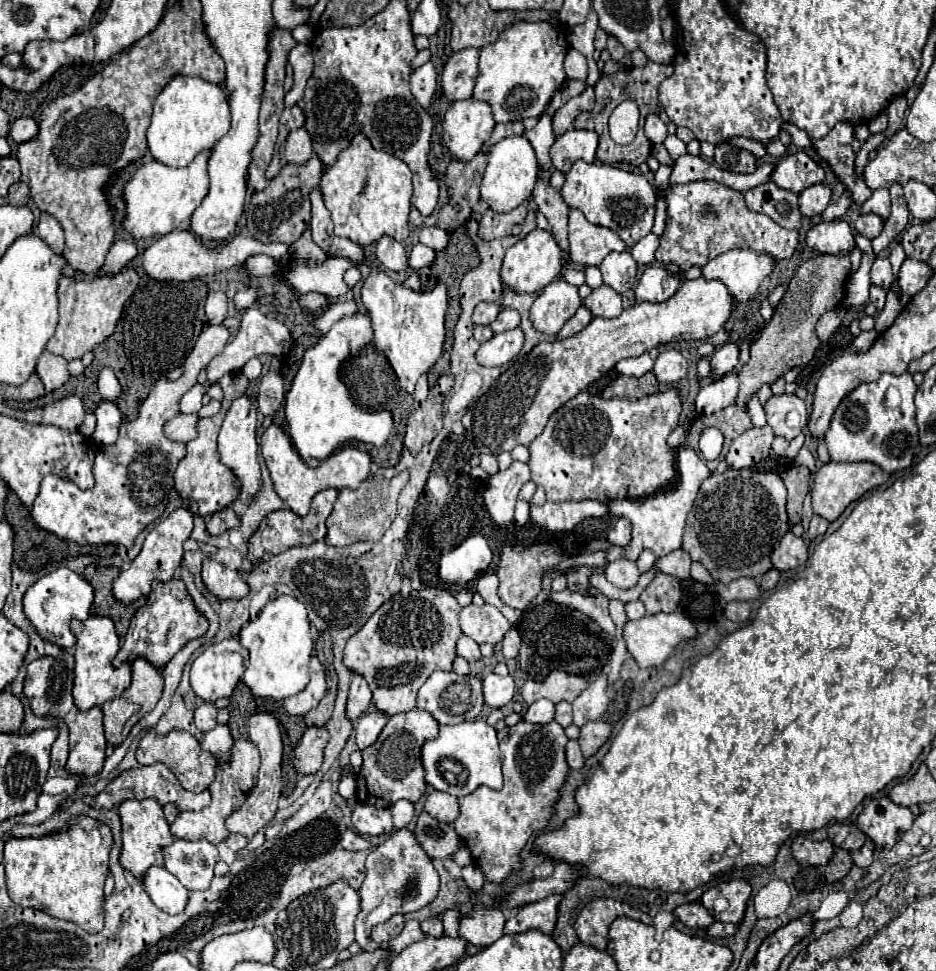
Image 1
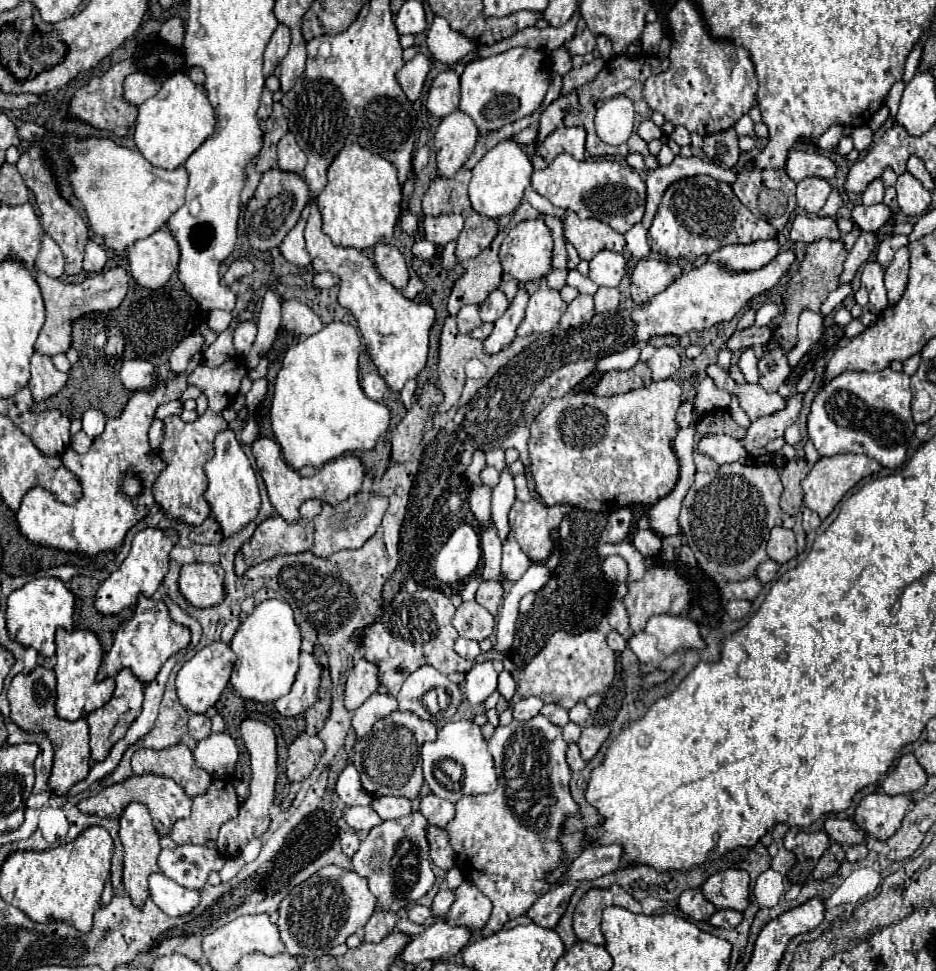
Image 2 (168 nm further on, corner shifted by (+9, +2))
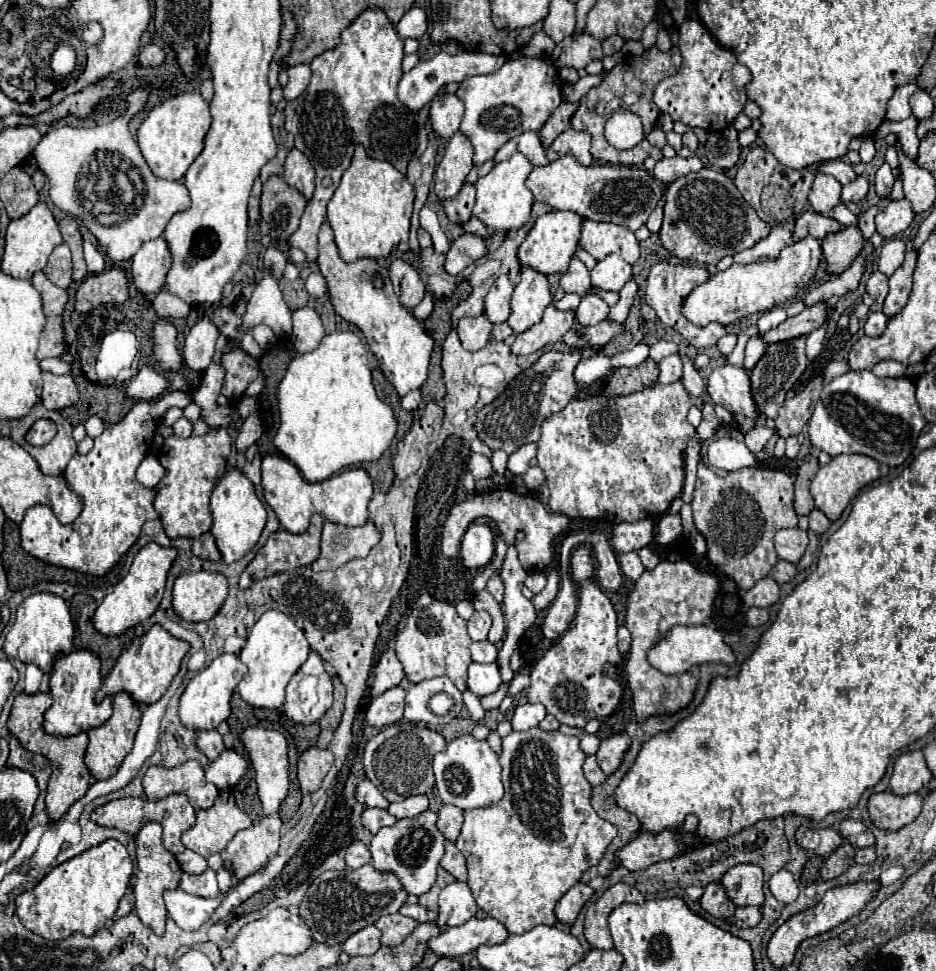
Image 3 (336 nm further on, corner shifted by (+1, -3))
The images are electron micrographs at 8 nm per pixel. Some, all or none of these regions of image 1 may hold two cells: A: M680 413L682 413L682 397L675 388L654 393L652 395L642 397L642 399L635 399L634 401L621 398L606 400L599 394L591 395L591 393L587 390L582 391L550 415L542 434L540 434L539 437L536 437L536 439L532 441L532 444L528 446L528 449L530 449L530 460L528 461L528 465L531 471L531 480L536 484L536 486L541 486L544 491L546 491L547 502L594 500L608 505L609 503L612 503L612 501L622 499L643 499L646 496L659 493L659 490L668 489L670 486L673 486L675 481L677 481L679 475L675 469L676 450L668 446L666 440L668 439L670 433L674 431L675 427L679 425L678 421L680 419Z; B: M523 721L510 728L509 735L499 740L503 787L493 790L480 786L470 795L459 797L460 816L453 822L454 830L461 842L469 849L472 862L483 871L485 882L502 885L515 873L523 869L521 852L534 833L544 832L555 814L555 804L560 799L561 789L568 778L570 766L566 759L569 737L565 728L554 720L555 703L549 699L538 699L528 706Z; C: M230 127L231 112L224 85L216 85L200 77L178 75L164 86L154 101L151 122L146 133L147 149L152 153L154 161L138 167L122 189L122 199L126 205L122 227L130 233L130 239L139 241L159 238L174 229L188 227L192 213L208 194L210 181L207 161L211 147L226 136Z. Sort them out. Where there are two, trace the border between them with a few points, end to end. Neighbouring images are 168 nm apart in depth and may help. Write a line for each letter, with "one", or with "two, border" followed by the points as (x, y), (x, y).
A: one
B: two, border (553, 720), (542, 724), (523, 721)
C: two, border (210, 150), (202, 150), (190, 162), (180, 167), (172, 167), (154, 160)

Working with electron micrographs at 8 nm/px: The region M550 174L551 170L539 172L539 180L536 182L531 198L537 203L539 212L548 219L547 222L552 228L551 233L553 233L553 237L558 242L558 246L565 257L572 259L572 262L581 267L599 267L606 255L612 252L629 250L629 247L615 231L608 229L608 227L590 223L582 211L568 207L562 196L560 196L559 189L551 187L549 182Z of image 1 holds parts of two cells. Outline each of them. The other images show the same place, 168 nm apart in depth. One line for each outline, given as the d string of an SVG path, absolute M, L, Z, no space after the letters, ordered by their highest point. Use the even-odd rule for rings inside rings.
M551 170L539 172L539 180L531 198L537 203L539 212L548 219L547 222L552 228L551 233L565 256L569 253L568 222L571 208L560 196L559 189L551 187L550 174Z
M570 209L568 230L569 253L565 257L581 267L599 267L606 255L629 250L615 231L590 223L579 209Z

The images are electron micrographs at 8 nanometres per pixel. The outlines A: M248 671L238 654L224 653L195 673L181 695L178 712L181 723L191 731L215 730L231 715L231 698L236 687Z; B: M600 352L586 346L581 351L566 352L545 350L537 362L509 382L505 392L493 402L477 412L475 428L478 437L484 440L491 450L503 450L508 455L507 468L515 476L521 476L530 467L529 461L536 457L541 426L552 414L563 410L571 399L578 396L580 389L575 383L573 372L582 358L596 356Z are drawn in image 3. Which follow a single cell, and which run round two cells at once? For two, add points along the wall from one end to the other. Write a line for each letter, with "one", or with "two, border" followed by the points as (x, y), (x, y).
A: one
B: two, border (535, 443), (533, 441), (524, 443), (508, 455)

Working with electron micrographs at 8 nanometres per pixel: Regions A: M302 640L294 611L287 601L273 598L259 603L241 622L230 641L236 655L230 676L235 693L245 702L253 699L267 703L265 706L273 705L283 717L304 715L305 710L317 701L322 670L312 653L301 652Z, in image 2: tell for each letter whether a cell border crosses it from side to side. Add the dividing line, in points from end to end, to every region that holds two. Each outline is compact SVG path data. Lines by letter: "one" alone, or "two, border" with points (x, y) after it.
A: two, border (301, 652), (298, 670), (292, 687), (285, 694), (279, 696), (273, 704)

